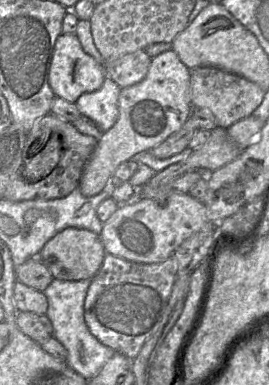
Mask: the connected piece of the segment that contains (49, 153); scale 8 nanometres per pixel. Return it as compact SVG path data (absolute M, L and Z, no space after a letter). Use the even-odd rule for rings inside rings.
M51 132L44 149L24 164L24 179L30 183L42 180L55 169L61 156L61 136L57 132Z

